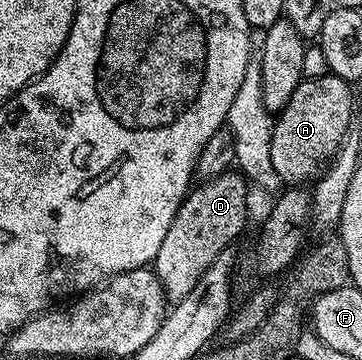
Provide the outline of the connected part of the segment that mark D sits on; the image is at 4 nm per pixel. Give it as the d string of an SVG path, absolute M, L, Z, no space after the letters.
M229 170L203 181L200 186L193 187L182 202L154 261L154 271L160 285L164 287L164 295L172 302L187 299L209 266L223 252L229 251L232 245L228 244L235 242L236 235L243 230L248 220L250 184L239 171Z

